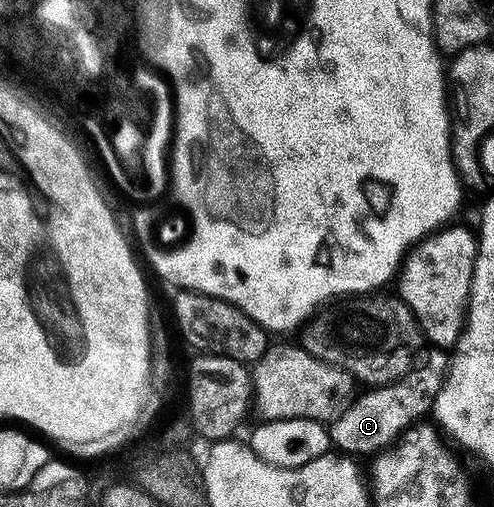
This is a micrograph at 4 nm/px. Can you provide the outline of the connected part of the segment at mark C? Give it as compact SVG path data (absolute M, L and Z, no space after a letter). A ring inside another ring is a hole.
M426 347L419 357L419 366L408 372L399 382L382 388L369 388L358 395L342 416L328 425L327 432L333 439L338 453L349 458L372 458L379 452L393 447L413 425L422 423L432 413L439 390L445 384L447 356L442 349Z

